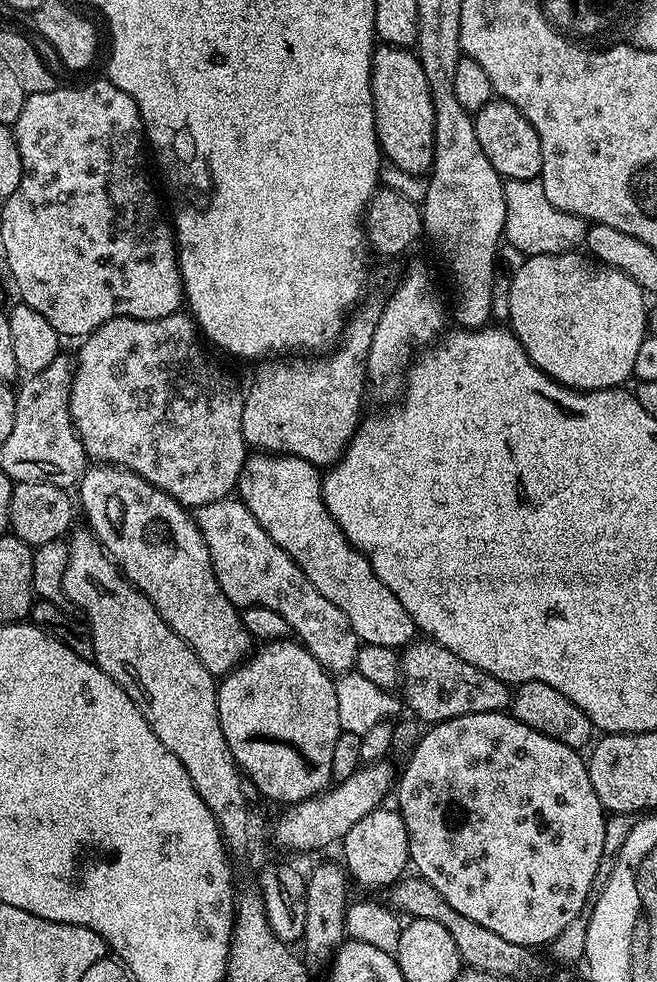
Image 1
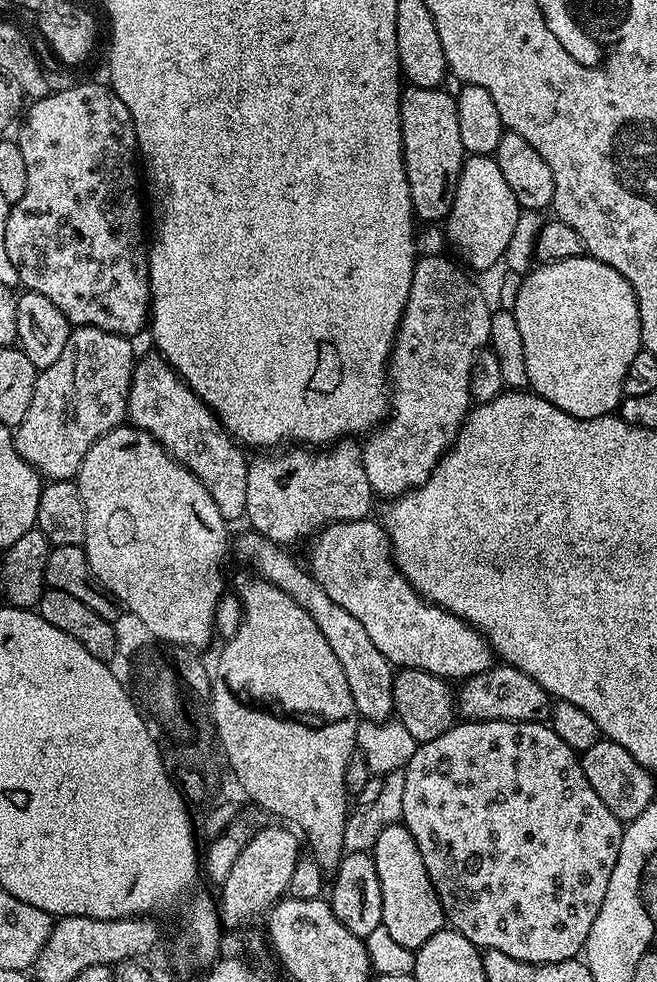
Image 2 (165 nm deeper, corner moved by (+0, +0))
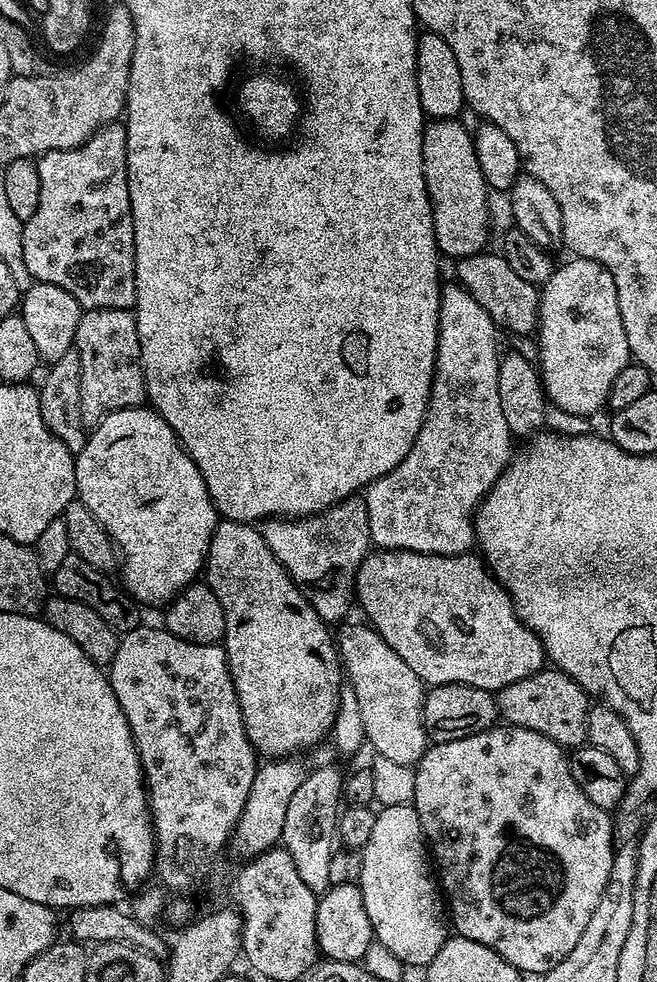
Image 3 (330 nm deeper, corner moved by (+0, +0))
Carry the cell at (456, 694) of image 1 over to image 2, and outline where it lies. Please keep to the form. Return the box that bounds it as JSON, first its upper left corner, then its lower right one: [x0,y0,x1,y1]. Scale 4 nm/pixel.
[455,662,554,724]

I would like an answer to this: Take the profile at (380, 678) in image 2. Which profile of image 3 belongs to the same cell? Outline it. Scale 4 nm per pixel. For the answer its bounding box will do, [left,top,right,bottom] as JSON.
[338,623,430,766]

